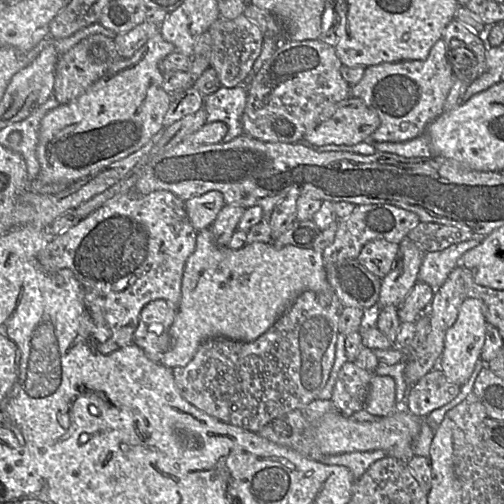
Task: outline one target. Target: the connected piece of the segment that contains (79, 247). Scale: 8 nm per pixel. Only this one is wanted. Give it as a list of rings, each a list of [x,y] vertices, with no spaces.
[[[133,190],[130,193],[120,195],[112,199],[107,204],[95,210],[93,213],[81,220],[77,225],[65,230],[57,236],[51,237],[49,253],[56,268],[67,269],[71,271],[73,277],[80,286],[78,292],[82,297],[82,302],[90,311],[92,319],[96,319],[96,324],[94,326],[96,328],[98,326],[102,327],[99,336],[102,339],[105,339],[106,350],[108,352],[114,352],[122,347],[134,344],[133,335],[139,323],[140,313],[145,305],[147,305],[149,302],[156,299],[164,299],[173,307],[178,305],[181,298],[181,285],[185,264],[195,249],[197,232],[198,231],[193,228],[189,221],[185,210],[184,201],[175,196],[170,191],[158,190],[149,194],[139,194]]]

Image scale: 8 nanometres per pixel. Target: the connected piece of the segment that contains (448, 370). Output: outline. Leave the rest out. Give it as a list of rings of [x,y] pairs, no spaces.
[[[467,298],[459,308],[455,323],[446,332],[444,348],[437,368],[444,373],[449,381],[457,385],[461,386],[468,381],[480,359],[486,334],[484,314],[485,306],[480,299]]]

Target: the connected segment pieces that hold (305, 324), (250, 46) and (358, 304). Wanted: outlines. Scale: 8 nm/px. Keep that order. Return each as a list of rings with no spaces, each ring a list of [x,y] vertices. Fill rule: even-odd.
[[[306,291],[263,335],[252,342],[227,338],[204,341],[186,366],[172,368],[175,386],[188,403],[202,412],[221,422],[257,433],[274,419],[317,399],[335,361],[339,310],[339,305],[323,303],[315,292]]]
[[[241,14],[231,20],[219,17],[208,33],[211,37],[210,67],[215,70],[220,84],[226,88],[243,84],[261,52],[263,35],[260,28]]]
[[[357,259],[326,265],[327,279],[342,307],[371,309],[378,305],[381,279]]]

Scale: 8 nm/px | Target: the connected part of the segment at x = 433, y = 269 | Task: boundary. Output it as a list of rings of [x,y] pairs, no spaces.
[[[483,238],[469,239],[440,251],[425,253],[422,258],[418,280],[427,283],[434,293],[446,281],[449,273],[459,265],[459,259],[463,254],[482,241]]]

